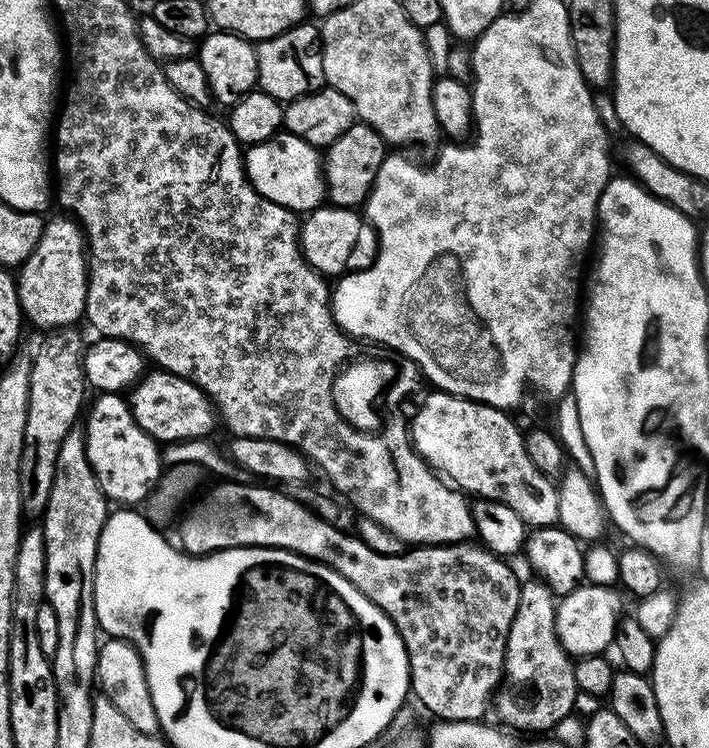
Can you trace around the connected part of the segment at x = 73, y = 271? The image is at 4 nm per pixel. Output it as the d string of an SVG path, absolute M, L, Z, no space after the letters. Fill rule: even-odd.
M59 214L53 220L49 219L44 226L43 241L28 255L28 259L19 265L16 276L16 289L20 299L20 308L23 310L29 325L37 324L45 330L71 328L79 325L79 320L85 319L84 307L88 297L88 258L86 251L86 237L84 229L71 215Z

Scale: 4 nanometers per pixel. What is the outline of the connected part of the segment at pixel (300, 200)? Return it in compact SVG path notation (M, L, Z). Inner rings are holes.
M281 130L273 139L251 145L244 152L244 173L259 196L297 214L307 214L325 203L321 149L298 138L293 132Z

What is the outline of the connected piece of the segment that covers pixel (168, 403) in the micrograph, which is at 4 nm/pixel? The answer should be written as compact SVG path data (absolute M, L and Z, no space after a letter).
M152 370L130 392L130 405L137 424L153 440L165 445L211 437L218 428L218 413L211 400L198 386L172 372Z

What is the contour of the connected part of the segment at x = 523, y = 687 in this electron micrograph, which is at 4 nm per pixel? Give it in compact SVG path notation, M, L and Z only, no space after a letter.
M525 579L521 583L518 610L515 612L514 621L511 622L510 634L507 636L504 685L502 693L499 693L496 698L496 710L504 714L505 722L514 724L515 731L522 730L524 732L555 729L555 726L562 719L575 711L576 696L579 697L580 694L576 680L575 663L563 649L560 637L555 630L557 603L553 592L543 581L533 579Z

